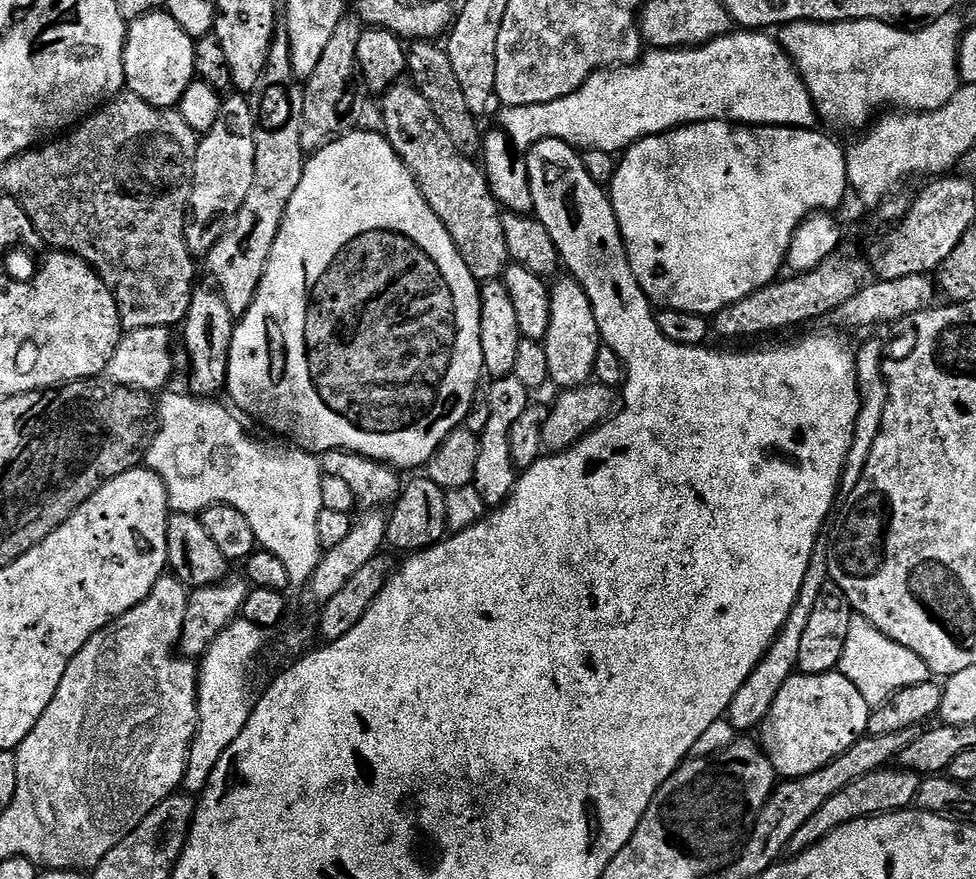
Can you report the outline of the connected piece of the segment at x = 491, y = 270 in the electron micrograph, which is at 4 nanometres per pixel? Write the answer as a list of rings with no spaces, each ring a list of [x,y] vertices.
[[[411,83],[393,84],[383,93],[382,100],[383,135],[387,136],[400,161],[416,179],[422,198],[426,198],[430,210],[438,214],[438,222],[446,226],[446,234],[450,234],[458,254],[462,254],[466,270],[474,274],[477,282],[501,279],[510,263],[506,238],[502,234],[502,209],[488,188],[488,179],[484,177],[481,165],[458,152],[426,98]]]

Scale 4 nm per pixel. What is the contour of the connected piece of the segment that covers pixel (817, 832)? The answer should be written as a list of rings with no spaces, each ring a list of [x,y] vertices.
[[[889,766],[880,769],[879,772],[871,772],[858,782],[850,782],[850,786],[838,790],[838,794],[830,794],[802,826],[798,826],[798,831],[794,838],[790,838],[786,852],[789,857],[801,856],[807,848],[814,846],[824,836],[829,836],[834,830],[846,826],[852,820],[864,820],[867,816],[879,816],[885,812],[903,812],[911,809],[916,802],[916,795],[920,789],[922,777],[919,772],[909,772],[899,766]]]

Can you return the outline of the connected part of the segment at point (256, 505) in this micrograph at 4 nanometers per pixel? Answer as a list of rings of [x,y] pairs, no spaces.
[[[172,391],[159,393],[158,427],[143,458],[146,467],[162,478],[169,509],[199,514],[211,504],[229,504],[234,506],[234,510],[242,510],[242,514],[246,514],[246,522],[250,522],[254,529],[257,545],[263,551],[274,554],[281,560],[282,566],[286,566],[289,585],[307,585],[322,555],[318,542],[318,514],[324,509],[324,503],[319,459],[307,450],[267,452],[258,441],[251,440],[244,433],[241,417],[231,407],[223,408],[219,399],[197,398],[187,391]]]

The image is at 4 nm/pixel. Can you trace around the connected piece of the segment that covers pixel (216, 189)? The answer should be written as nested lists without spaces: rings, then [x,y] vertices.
[[[228,94],[220,101],[220,109],[218,110],[218,122],[214,122],[214,126],[209,132],[203,133],[199,137],[196,146],[196,161],[192,167],[192,193],[188,199],[188,217],[184,220],[184,229],[186,230],[186,246],[192,251],[193,257],[207,257],[208,251],[211,250],[218,242],[218,238],[222,238],[224,229],[229,223],[230,218],[235,218],[238,210],[242,206],[242,202],[246,200],[246,194],[250,194],[250,186],[254,182],[254,130],[256,129],[256,113],[252,106],[252,101],[244,94]]]

